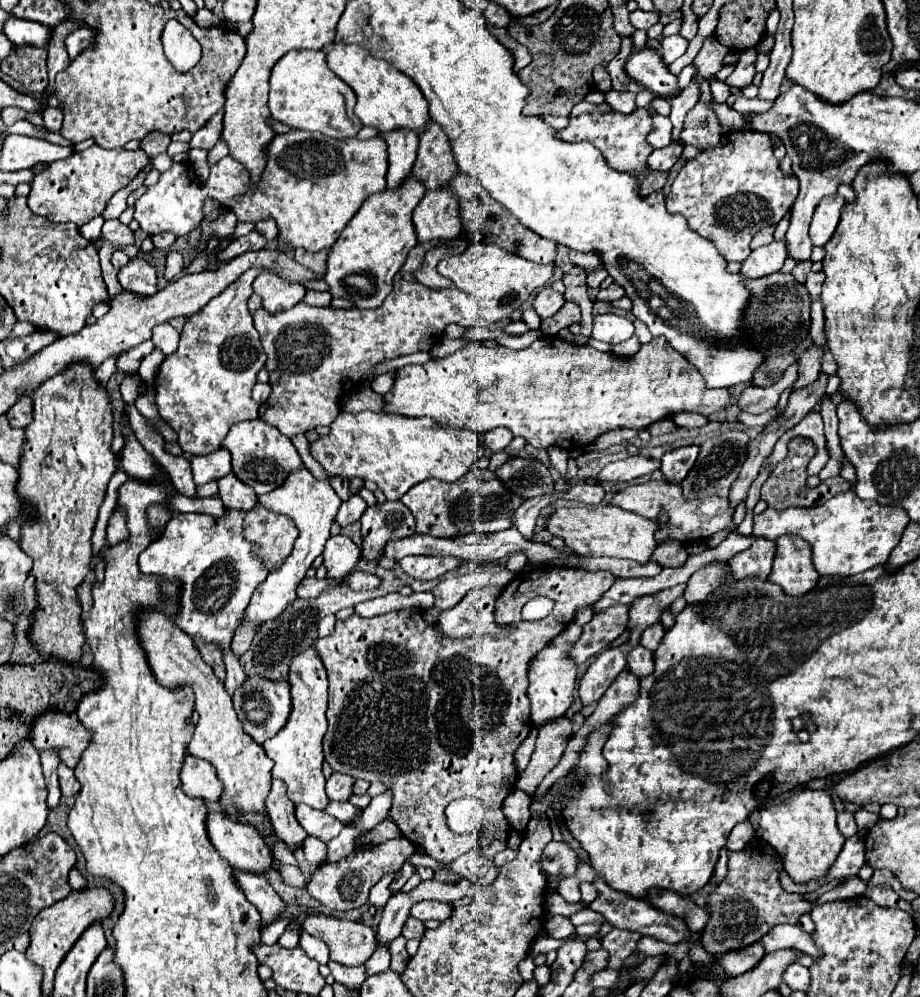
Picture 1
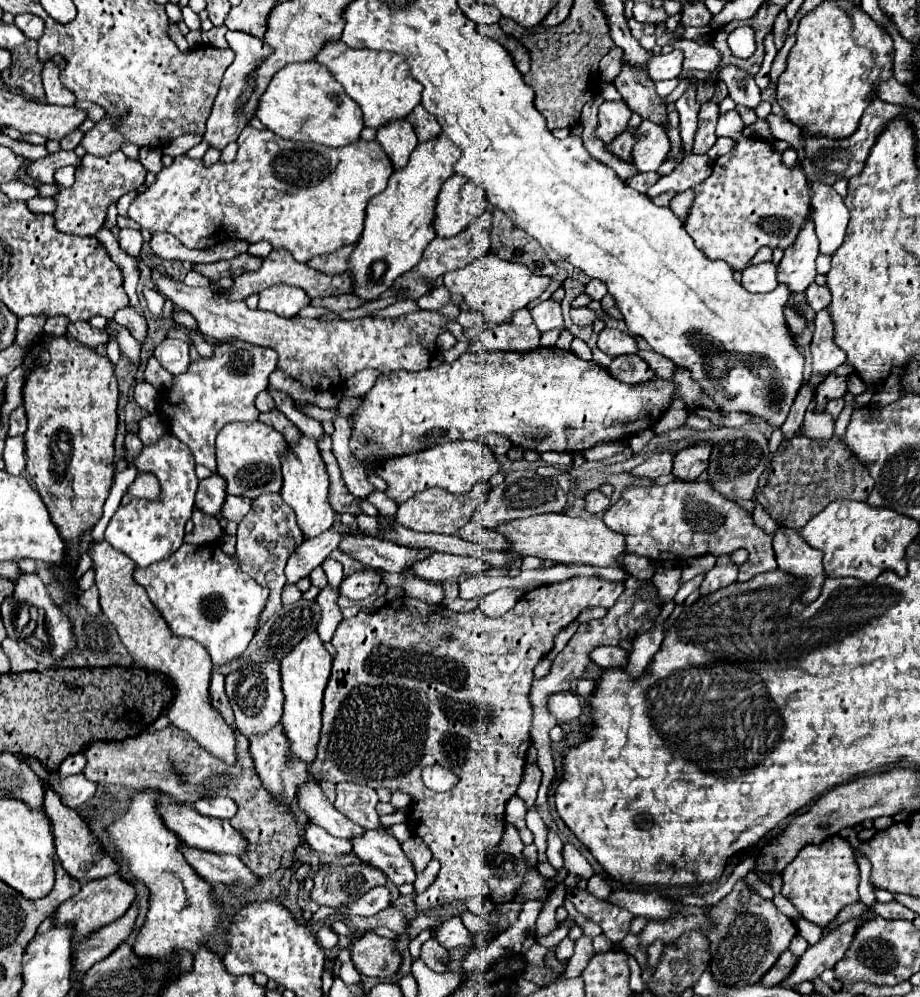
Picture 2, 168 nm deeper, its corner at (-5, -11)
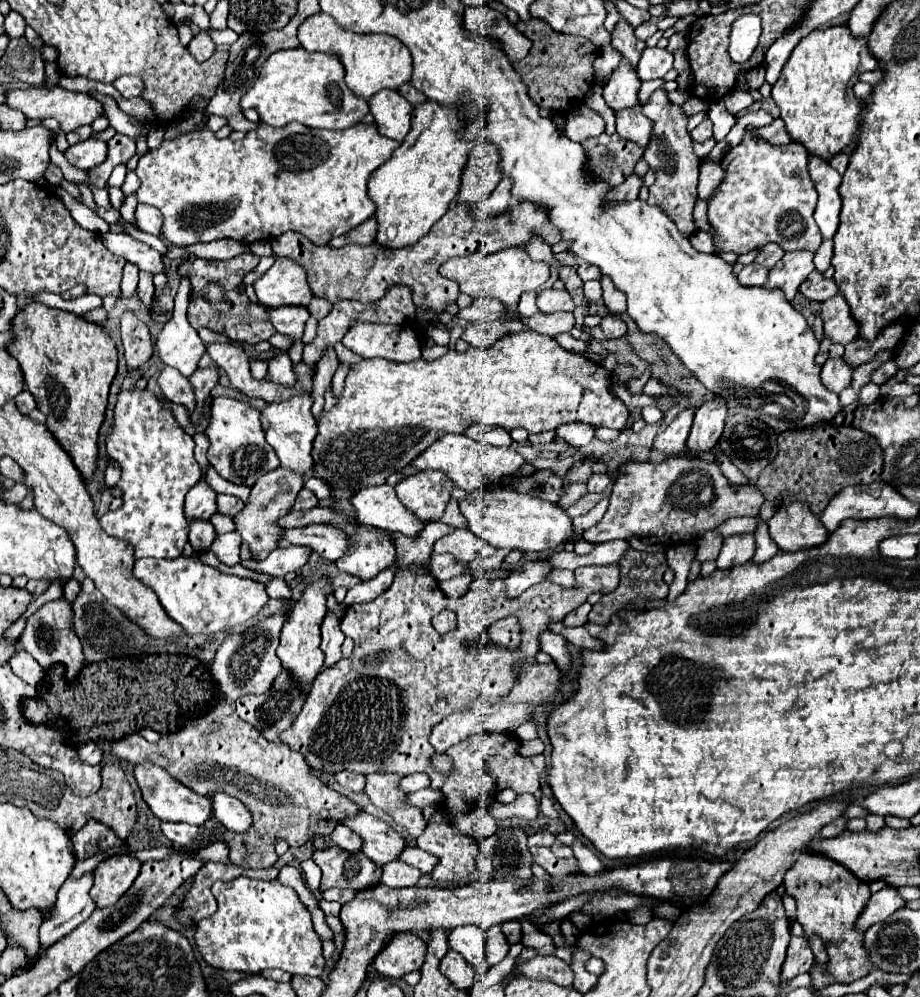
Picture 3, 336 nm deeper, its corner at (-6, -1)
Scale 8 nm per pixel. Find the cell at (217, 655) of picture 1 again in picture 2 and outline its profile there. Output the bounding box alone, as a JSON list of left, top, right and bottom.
[83,672,305,878]

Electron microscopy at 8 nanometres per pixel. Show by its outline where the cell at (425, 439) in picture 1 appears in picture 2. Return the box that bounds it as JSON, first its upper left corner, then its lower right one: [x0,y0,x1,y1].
[375,440,499,502]

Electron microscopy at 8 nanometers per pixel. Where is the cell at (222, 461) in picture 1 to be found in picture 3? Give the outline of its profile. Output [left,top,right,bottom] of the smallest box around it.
[186,480,216,520]

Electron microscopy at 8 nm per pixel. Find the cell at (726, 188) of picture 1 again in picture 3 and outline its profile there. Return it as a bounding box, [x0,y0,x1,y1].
[708,130,822,254]

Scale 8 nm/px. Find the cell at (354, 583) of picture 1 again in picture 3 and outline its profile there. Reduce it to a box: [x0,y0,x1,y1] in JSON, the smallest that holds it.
[336,526,394,580]

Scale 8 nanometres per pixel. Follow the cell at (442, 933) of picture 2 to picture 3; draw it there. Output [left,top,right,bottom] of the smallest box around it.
[448,926,490,976]

